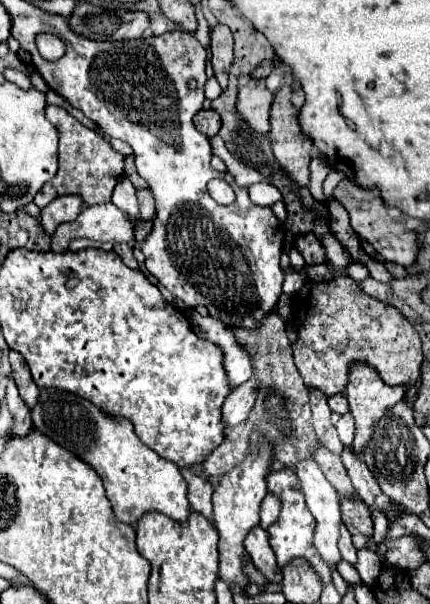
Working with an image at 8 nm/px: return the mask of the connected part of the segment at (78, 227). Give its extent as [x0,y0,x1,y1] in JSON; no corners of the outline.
[52,204,134,252]

